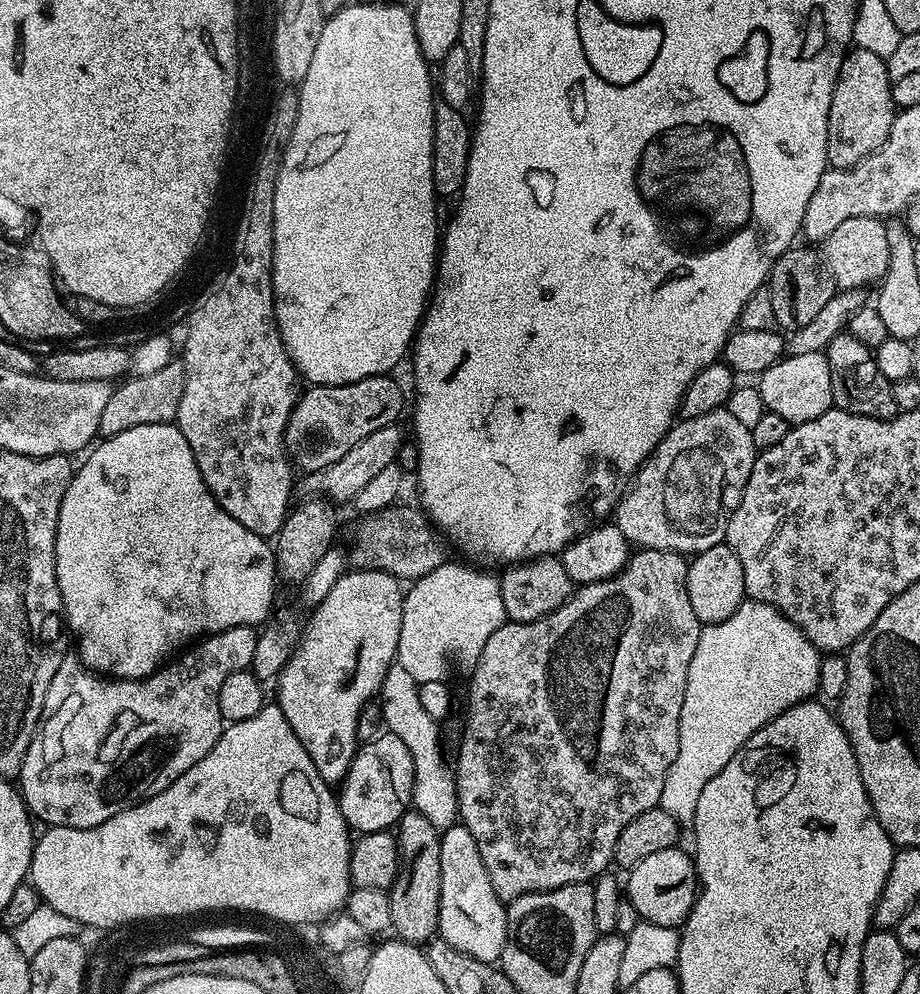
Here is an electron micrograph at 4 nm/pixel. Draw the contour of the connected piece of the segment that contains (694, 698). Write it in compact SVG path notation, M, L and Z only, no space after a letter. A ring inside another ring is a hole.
M745 599L744 603L717 624L705 624L700 629L698 650L690 658L690 674L686 682L686 694L680 715L680 745L678 758L666 774L666 786L662 786L659 807L666 810L677 822L690 822L698 810L698 797L702 789L722 766L731 764L747 740L763 730L774 718L786 710L798 706L803 700L813 699L818 692L818 670L822 653L802 634L790 618L786 618L774 606L757 600Z

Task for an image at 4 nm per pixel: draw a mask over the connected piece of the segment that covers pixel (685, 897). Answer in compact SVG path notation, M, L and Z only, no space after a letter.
M677 846L658 850L655 854L642 858L642 862L638 862L627 873L626 899L633 904L643 923L679 929L687 920L696 901L698 881L696 861L682 849L683 847Z

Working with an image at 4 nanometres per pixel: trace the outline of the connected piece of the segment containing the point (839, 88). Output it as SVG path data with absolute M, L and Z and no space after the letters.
M853 47L845 56L836 85L830 98L830 118L828 119L828 163L834 168L853 168L864 156L869 156L890 134L898 109L892 101L892 81L888 79L885 57L870 54L870 50Z

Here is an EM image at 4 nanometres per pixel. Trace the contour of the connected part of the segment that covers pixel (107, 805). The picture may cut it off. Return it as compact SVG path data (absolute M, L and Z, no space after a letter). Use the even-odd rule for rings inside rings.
M246 624L234 626L225 632L214 632L210 636L203 637L199 643L189 647L179 658L173 659L167 666L161 667L151 676L144 677L143 680L109 678L86 667L75 655L65 655L63 662L58 666L58 674L54 674L54 682L50 682L50 690L46 690L46 702L44 703L44 714L40 726L36 729L36 736L26 750L24 761L18 773L20 795L23 796L24 803L28 805L29 813L37 821L45 820L45 825L54 828L58 826L93 828L110 818L114 818L114 814L122 814L122 810L130 810L142 801L149 800L154 794L166 790L166 786L170 786L178 777L186 774L186 770L190 770L190 766L194 766L199 760L206 758L206 754L210 754L214 742L218 742L218 738L226 727L222 714L218 710L218 690L222 690L222 682L226 682L226 678L230 678L230 674L243 672L253 667L252 664L256 660L257 639L257 629Z

